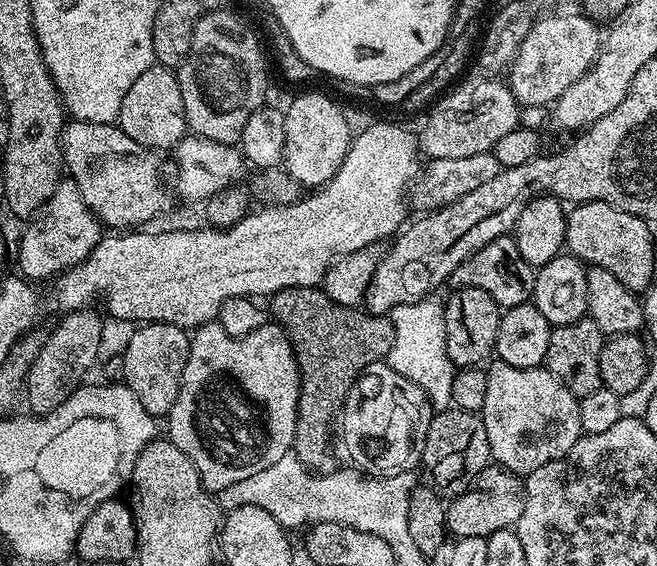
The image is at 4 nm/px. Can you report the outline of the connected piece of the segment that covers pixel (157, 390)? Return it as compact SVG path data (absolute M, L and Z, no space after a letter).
M144 322L137 328L140 329L129 338L124 348L122 380L151 416L164 418L178 398L182 374L188 365L190 336L176 324L163 322Z

